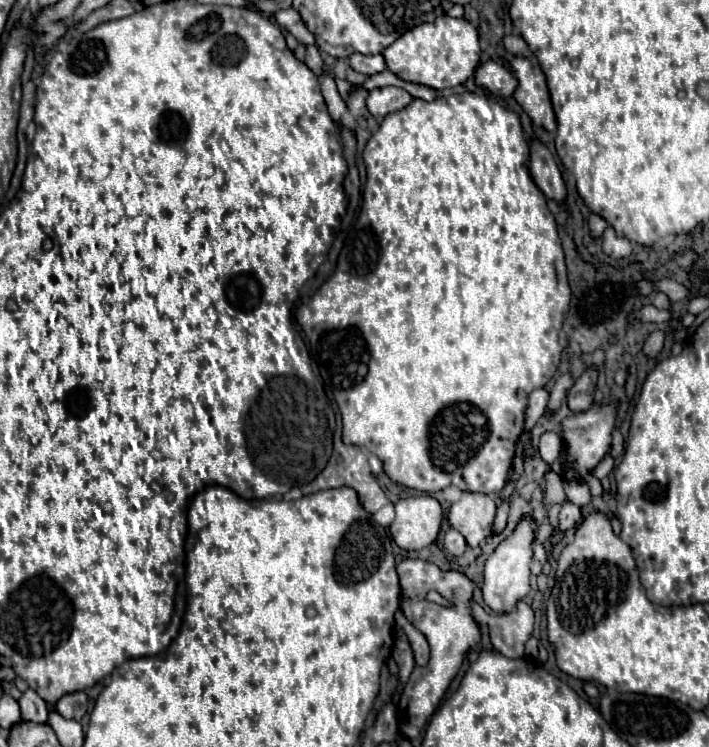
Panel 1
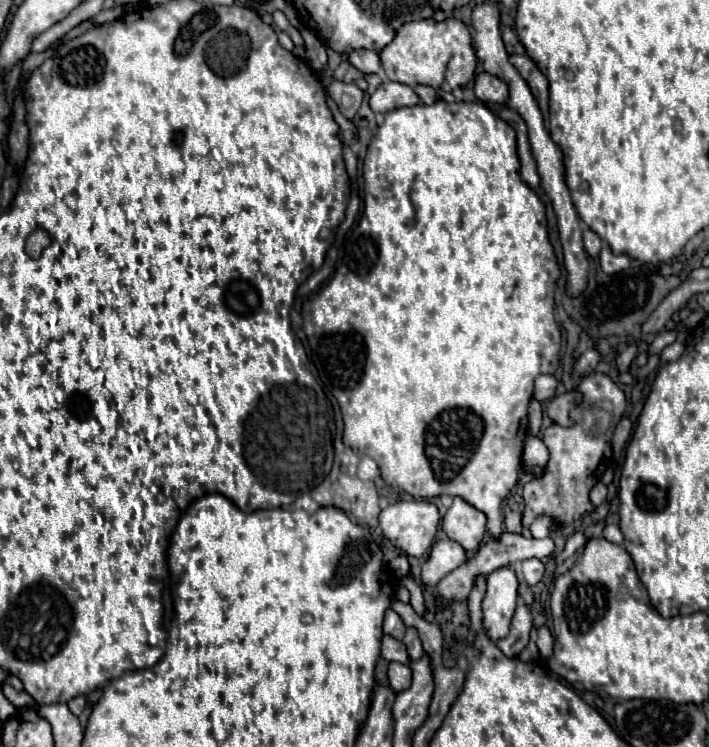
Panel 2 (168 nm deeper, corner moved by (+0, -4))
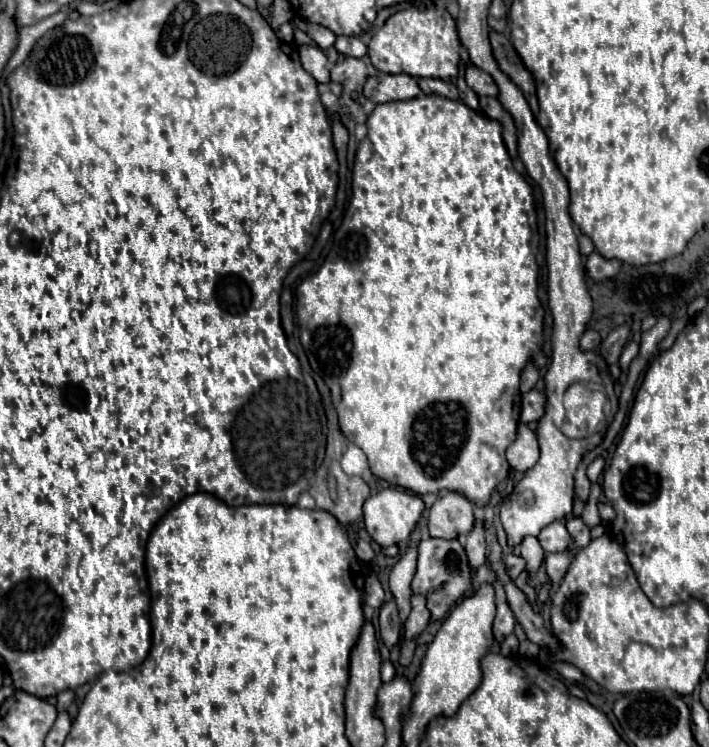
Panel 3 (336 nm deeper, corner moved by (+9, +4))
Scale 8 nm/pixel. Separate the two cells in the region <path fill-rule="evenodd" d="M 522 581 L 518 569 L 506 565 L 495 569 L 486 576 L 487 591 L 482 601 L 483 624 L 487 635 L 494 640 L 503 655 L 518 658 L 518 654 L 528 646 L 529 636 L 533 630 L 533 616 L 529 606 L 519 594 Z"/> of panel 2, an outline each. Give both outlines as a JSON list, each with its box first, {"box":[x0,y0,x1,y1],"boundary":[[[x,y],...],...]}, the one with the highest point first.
[{"box":[482,565,522,639],"boundary":[[[506,565],[486,576],[487,591],[482,601],[483,624],[490,639],[508,636],[522,581],[518,569]]]},{"box":[495,598,533,658],"boundary":[[[519,598],[508,636],[495,641],[503,655],[518,658],[518,654],[528,646],[529,636],[533,630],[532,617],[530,607],[526,605],[523,598]]]}]

